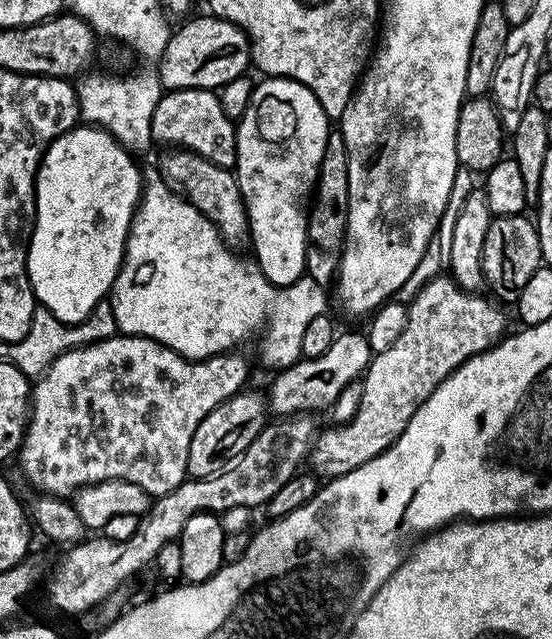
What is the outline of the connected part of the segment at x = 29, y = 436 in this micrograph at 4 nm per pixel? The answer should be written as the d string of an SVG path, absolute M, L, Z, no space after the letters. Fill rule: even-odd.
M124 334L115 335L94 344L84 344L82 348L67 350L59 358L55 358L52 366L36 377L32 385L29 418L19 449L22 474L34 484L34 489L38 493L62 498L72 497L78 488L86 488L88 484L98 484L104 480L135 482L135 486L143 486L153 498L167 495L171 490L175 490L175 486L179 486L179 482L187 479L189 470L187 454L191 450L191 438L195 438L195 430L199 430L199 422L203 422L203 418L207 418L207 414L211 414L211 410L218 408L224 400L231 399L246 387L245 379L249 376L249 364L239 353L240 351L230 350L219 356L209 356L206 360L194 362L146 336Z

